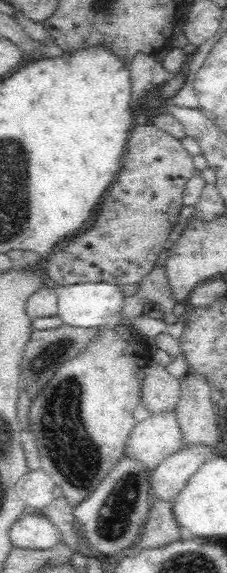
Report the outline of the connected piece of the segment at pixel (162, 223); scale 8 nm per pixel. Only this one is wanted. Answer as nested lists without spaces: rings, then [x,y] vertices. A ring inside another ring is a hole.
[[[151,123],[135,125],[121,169],[107,193],[103,193],[103,203],[95,211],[95,219],[77,237],[41,261],[47,263],[43,269],[45,275],[53,279],[49,283],[61,287],[79,283],[141,285],[145,275],[167,253],[167,239],[173,225],[179,223],[183,209],[185,185],[195,173],[195,157],[183,147],[181,139]]]

